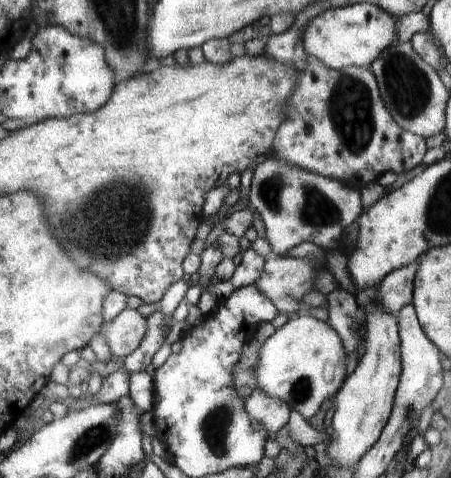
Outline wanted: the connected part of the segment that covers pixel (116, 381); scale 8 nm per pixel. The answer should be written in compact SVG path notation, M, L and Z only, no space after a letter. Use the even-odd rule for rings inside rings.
M123 369L103 376L102 386L96 395L92 395L92 398L83 395L76 400L67 401L66 415L71 415L73 411L81 411L81 409L85 409L89 405L109 404L125 397L129 394L129 376L130 373L125 373Z

